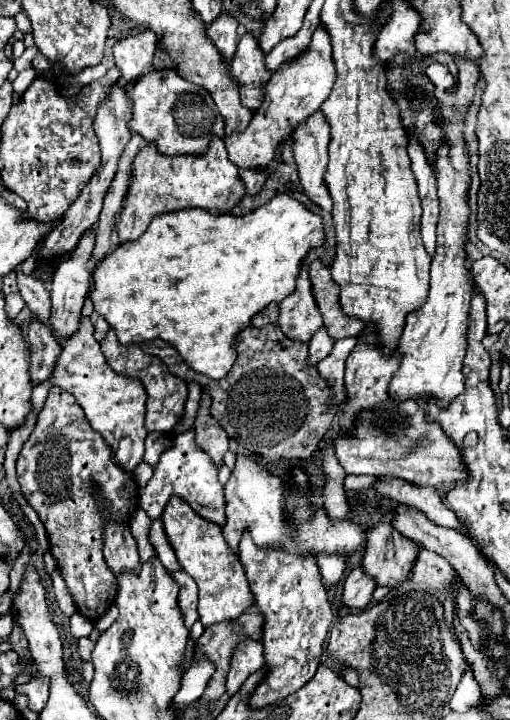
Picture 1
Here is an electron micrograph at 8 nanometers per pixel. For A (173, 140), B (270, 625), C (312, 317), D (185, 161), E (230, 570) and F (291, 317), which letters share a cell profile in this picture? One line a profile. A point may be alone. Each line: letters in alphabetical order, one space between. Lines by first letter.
A
B
C F
D
E

